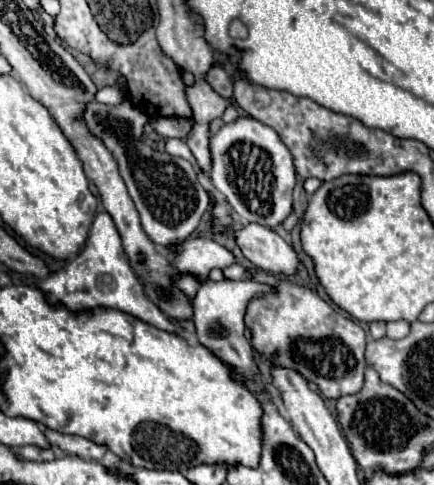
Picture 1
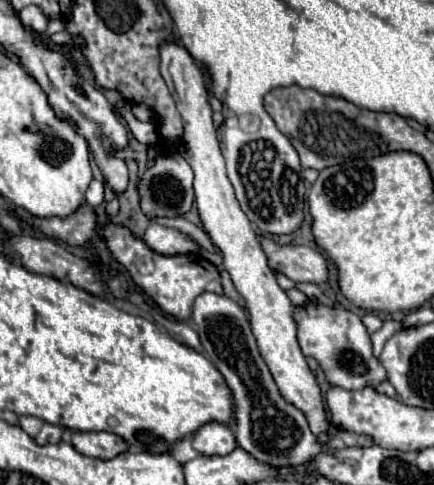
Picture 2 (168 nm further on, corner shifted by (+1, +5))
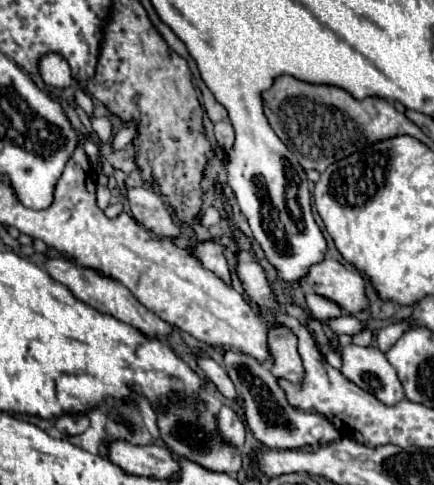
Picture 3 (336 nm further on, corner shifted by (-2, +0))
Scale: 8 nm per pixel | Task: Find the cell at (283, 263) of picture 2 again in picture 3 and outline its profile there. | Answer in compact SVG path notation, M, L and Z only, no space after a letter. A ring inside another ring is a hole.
M324 259L312 267L304 283L306 289L338 303L350 315L366 311L370 301L366 297L366 281L358 271L346 269L342 263Z

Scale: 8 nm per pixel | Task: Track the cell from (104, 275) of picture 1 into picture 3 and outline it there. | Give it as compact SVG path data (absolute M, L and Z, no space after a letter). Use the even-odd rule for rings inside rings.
M196 355L196 359L198 359L198 365L200 365L200 367L206 371L206 375L210 377L210 381L218 387L218 391L220 391L224 397L236 401L236 399L238 399L238 397L236 397L236 389L234 389L232 379L228 377L228 373L226 373L216 361L212 361L212 359L208 359L208 357Z

